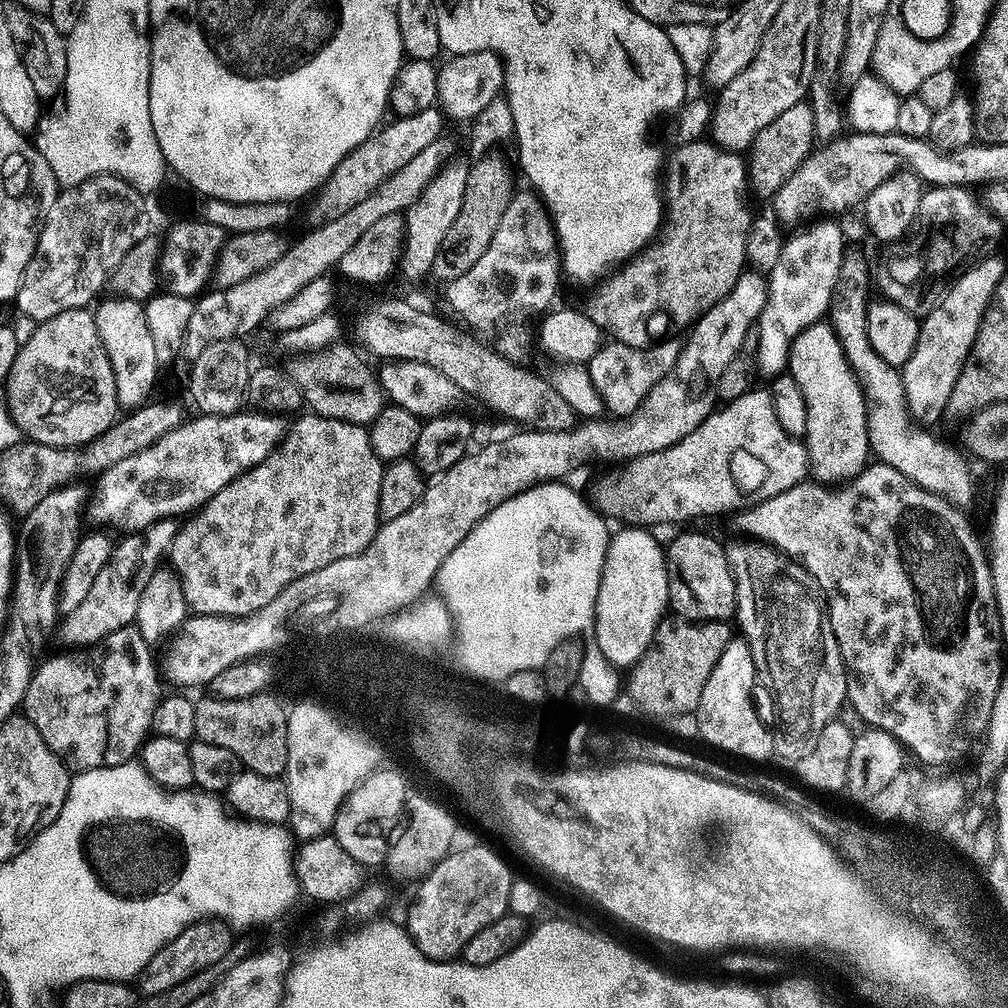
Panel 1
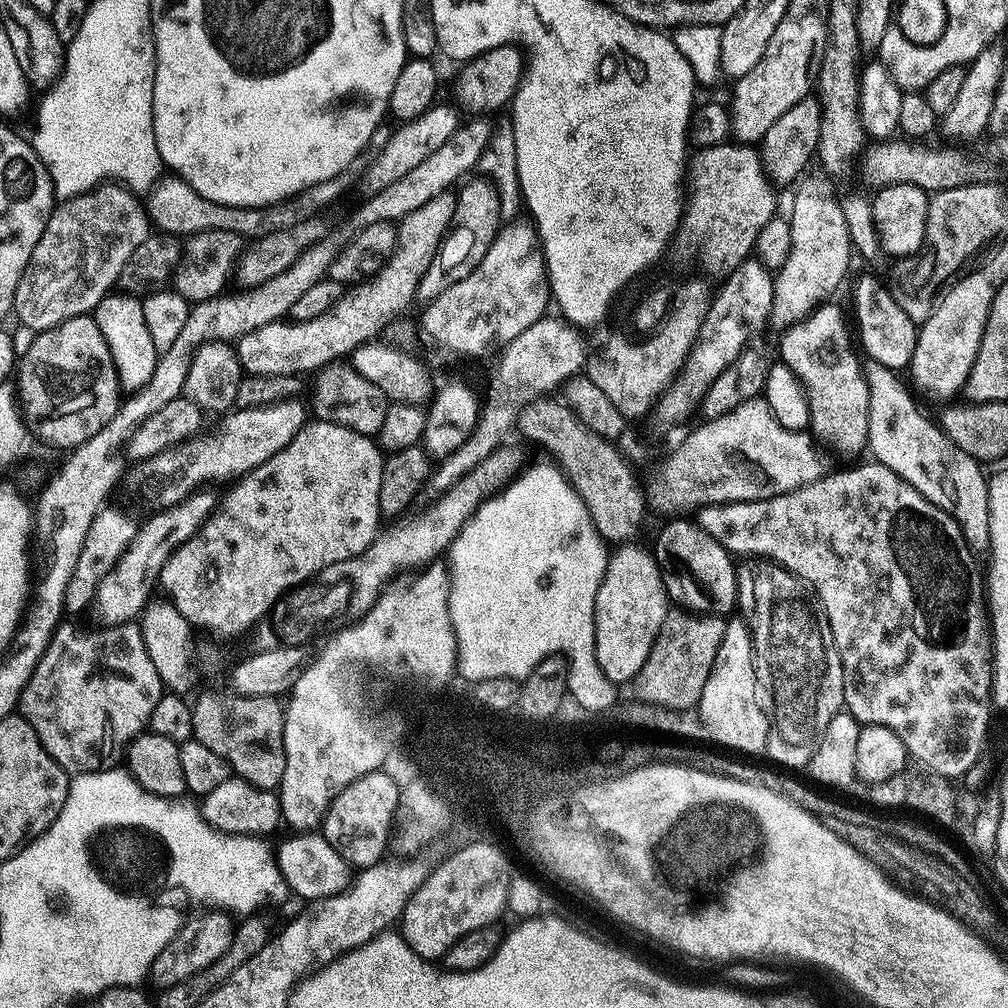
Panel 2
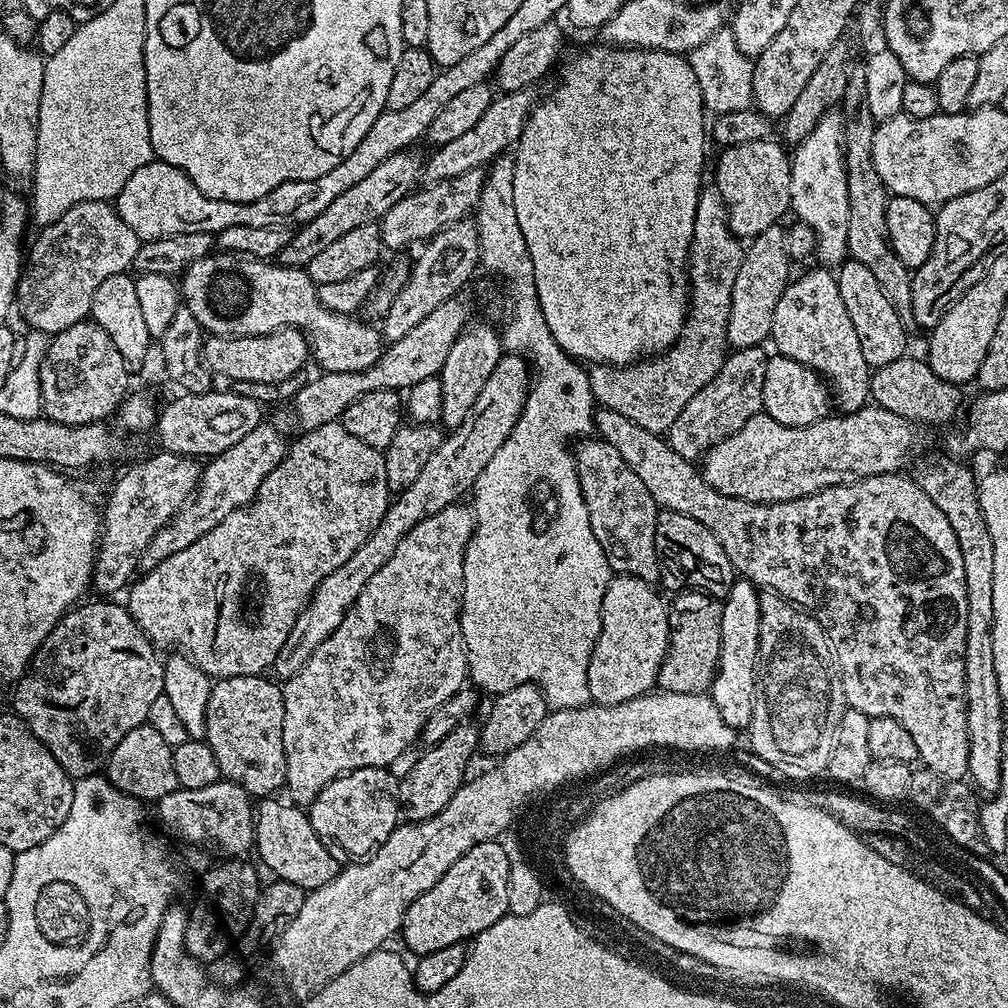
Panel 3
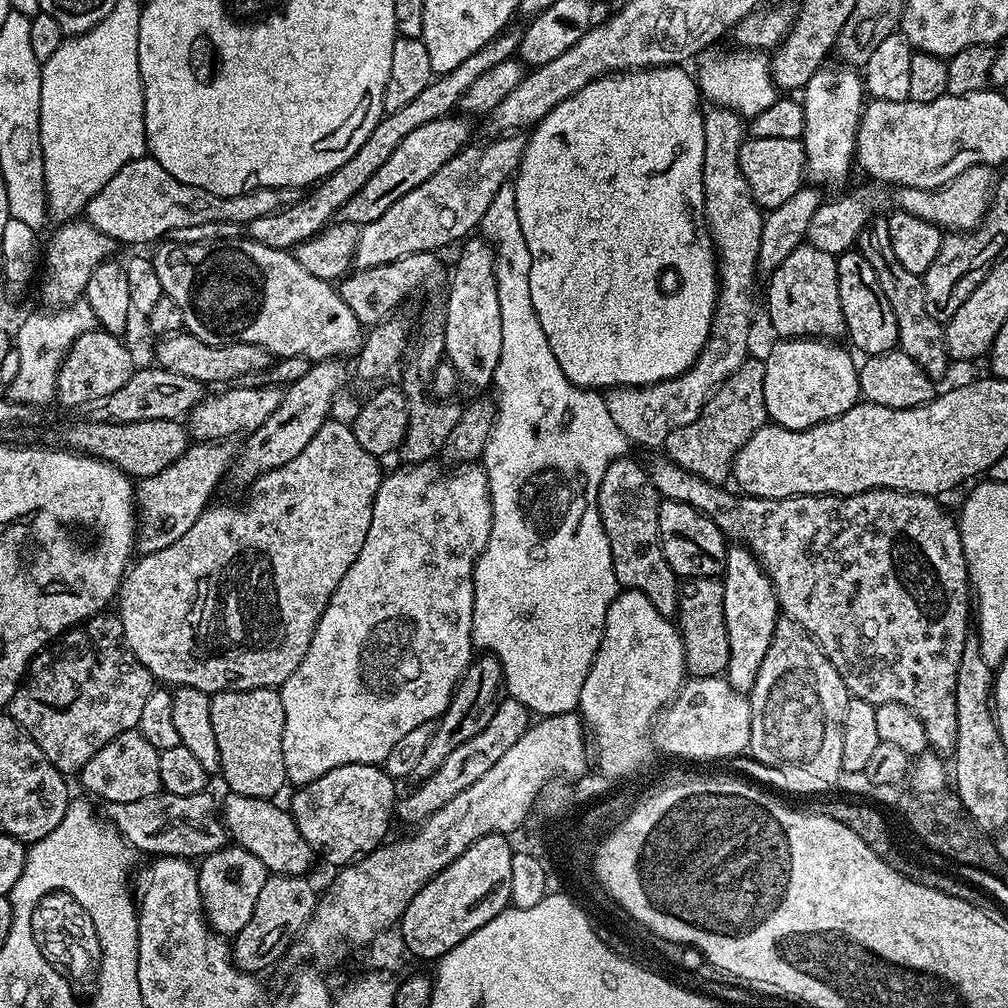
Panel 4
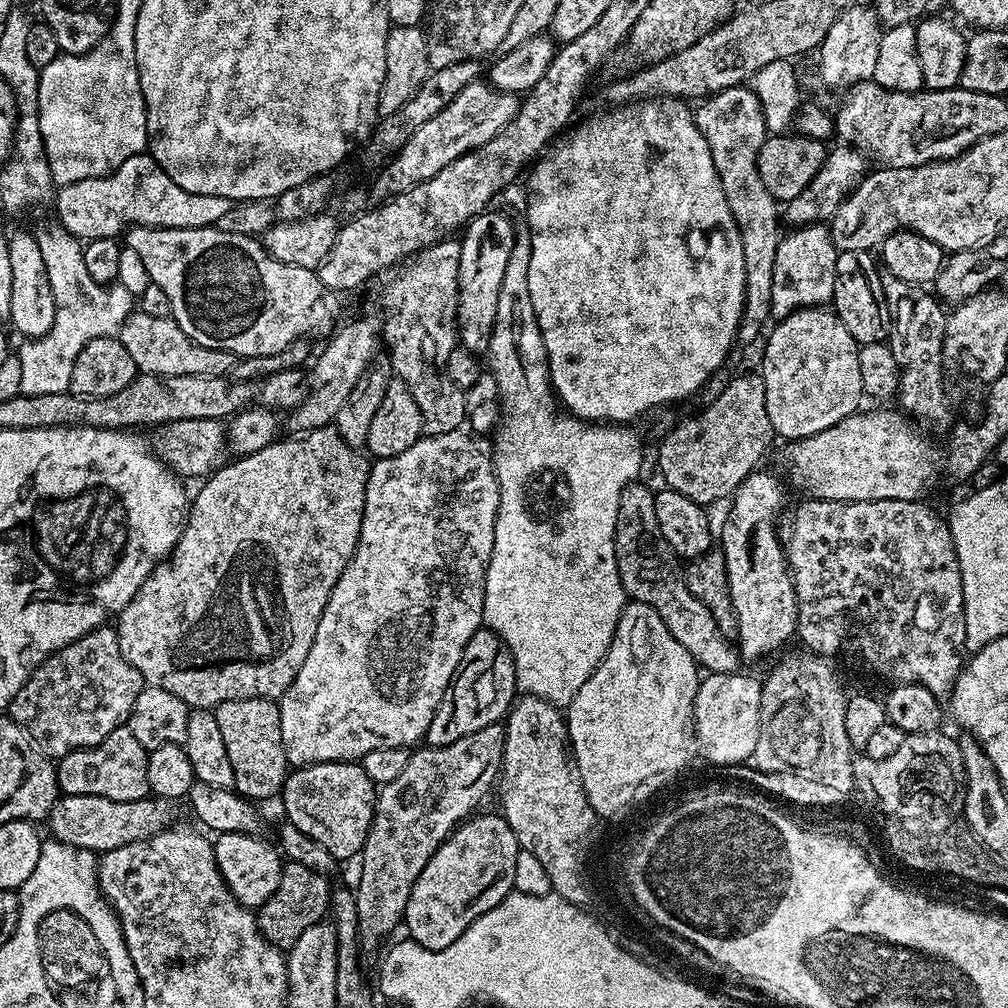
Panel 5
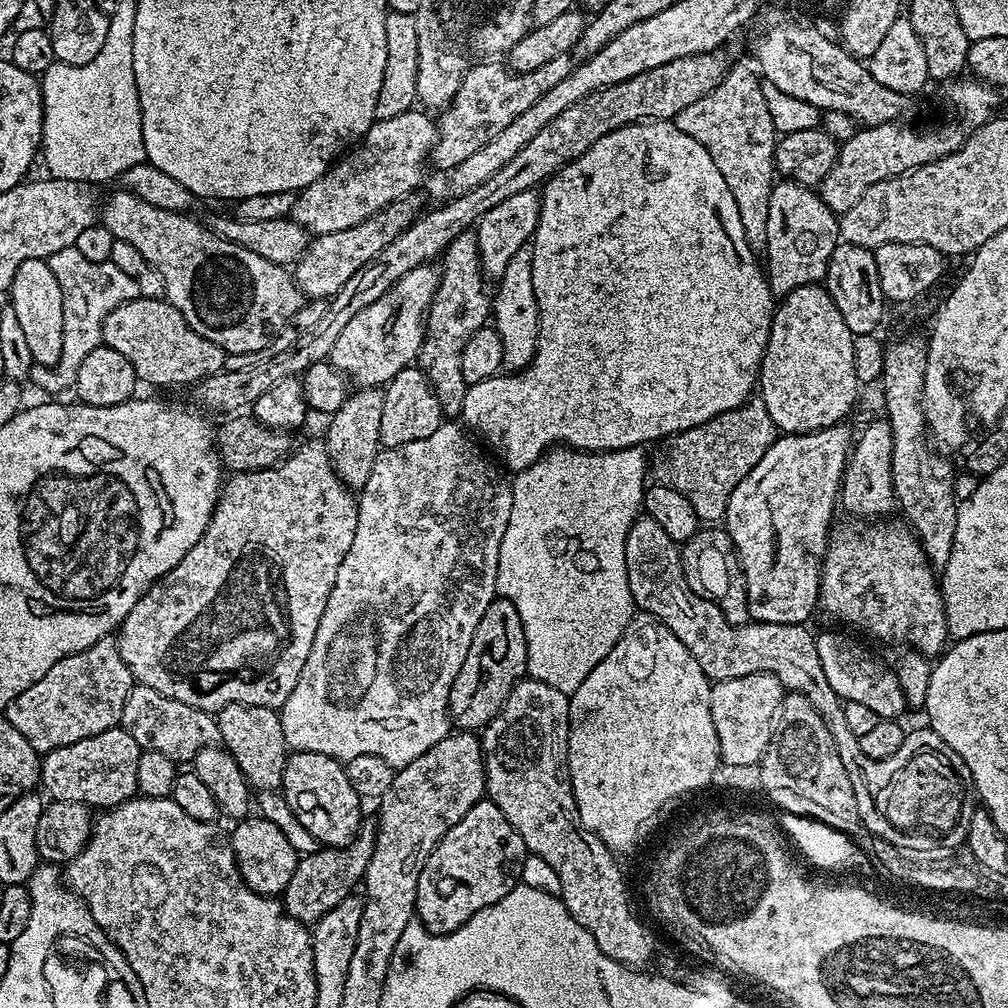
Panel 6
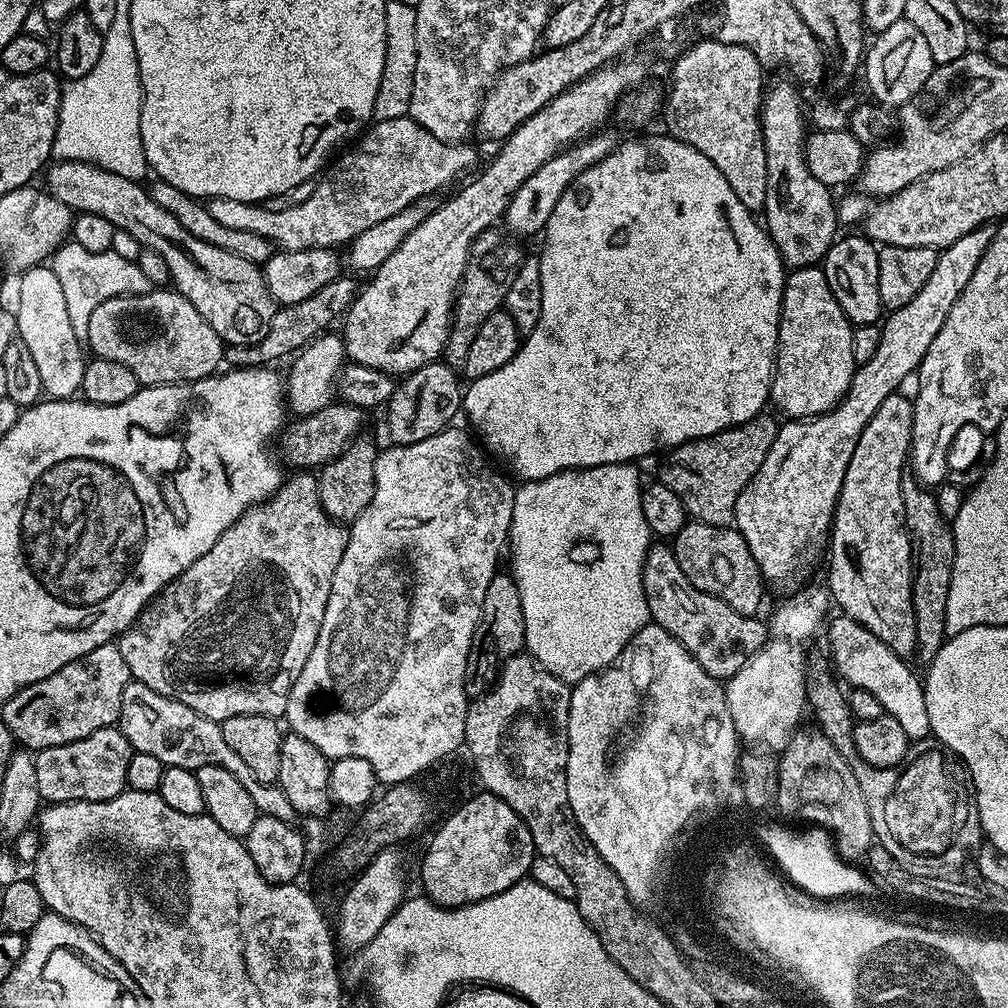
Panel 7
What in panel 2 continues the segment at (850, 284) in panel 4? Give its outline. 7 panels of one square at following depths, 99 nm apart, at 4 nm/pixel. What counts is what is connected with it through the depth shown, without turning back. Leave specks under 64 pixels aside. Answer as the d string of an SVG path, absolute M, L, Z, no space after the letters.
M872 276L857 278L856 289L852 292L852 300L856 303L856 324L854 320L854 328L858 333L858 344L863 355L874 364L881 364L893 370L907 369L912 362L918 335L918 326L912 320L909 309L908 311L904 309L884 289L883 282L875 280Z

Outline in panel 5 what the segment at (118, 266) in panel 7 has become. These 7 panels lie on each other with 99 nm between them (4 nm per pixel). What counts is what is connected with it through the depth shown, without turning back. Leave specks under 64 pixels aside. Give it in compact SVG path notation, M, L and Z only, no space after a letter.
M52 222L49 228L35 229L38 250L42 250L42 262L46 262L46 278L50 278L50 290L54 294L54 324L44 336L28 338L18 348L22 362L21 393L62 394L70 386L70 374L74 374L74 362L82 354L86 342L94 338L116 336L124 319L134 311L134 297L118 282L109 285L94 282L86 270L81 241Z

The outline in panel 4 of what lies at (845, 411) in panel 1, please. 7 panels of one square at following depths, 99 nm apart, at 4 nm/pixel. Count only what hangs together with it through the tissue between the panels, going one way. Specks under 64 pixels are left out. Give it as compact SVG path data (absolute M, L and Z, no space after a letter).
M807 242L799 244L767 277L768 280L768 320L780 338L819 338L839 341L845 335L842 302L838 298L838 270L836 256L823 250L815 249Z

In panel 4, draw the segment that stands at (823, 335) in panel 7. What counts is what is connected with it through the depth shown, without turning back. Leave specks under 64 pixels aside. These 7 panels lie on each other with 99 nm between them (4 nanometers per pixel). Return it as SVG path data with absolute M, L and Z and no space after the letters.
M780 338L775 342L777 344L769 350L768 356L763 357L766 370L766 410L771 423L794 430L812 428L815 424L846 414L846 410L850 410L861 399L858 368L855 363L852 365L853 353L847 347L839 348L839 343L819 338Z

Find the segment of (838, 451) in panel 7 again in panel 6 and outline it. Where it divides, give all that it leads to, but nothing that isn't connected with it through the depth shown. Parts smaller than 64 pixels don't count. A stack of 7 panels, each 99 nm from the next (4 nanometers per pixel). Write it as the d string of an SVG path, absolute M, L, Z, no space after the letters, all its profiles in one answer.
M841 422L817 432L777 435L776 441L762 454L758 466L734 486L730 502L724 511L723 523L728 537L734 542L740 565L746 578L748 615L762 624L809 623L812 611L820 603L820 566L828 549L832 511L837 511L840 481L854 443L854 432Z

